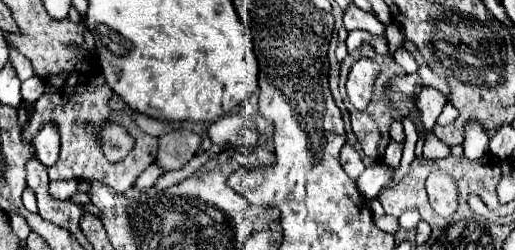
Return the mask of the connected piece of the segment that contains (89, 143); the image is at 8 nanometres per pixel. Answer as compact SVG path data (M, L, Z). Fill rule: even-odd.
M71 86L65 90L55 90L51 94L43 94L37 102L35 102L35 114L33 120L29 124L29 130L39 130L45 122L53 120L59 126L59 134L61 134L61 156L57 160L57 164L53 164L49 168L49 180L71 180L71 178L87 178L87 180L99 180L103 184L107 184L109 188L113 188L115 192L125 192L129 190L135 180L139 178L139 174L151 164L155 162L157 156L157 138L141 132L137 128L137 124L133 122L131 116L127 114L115 114L115 120L119 126L123 126L135 140L135 148L127 154L125 160L121 162L107 162L101 146L99 146L99 138L97 134L93 134L93 130L89 128L85 132L85 124L89 120L89 124L101 124L107 120L107 116L111 116L111 110L107 108L107 100L111 96L111 88L109 86L101 86L101 88L91 88L91 86Z

